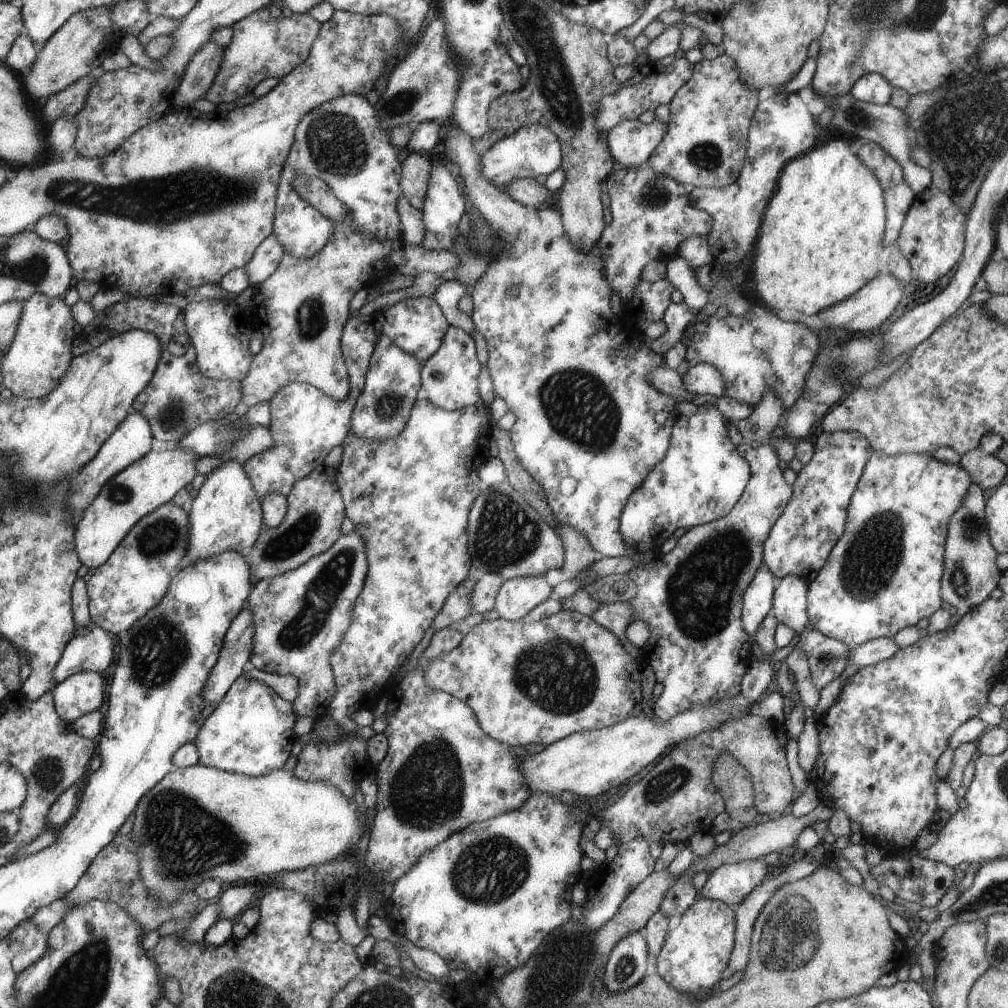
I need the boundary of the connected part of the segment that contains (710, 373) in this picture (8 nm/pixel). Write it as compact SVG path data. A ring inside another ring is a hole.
M700 363L690 366L688 372L680 376L685 388L693 396L718 399L725 394L726 380L716 367Z

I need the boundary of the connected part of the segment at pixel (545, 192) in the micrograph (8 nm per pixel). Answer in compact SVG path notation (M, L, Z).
M514 178L504 190L514 202L520 202L528 208L554 205L557 195L550 192L546 186L538 184L535 179Z

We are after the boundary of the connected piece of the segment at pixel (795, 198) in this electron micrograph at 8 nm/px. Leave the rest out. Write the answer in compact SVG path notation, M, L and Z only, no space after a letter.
M834 138L794 158L785 166L777 182L777 191L764 213L764 224L757 239L758 256L754 250L752 268L749 268L765 308L774 314L788 309L812 316L853 297L862 286L878 277L878 256L884 248L884 224L882 186L860 156L850 150L848 140Z

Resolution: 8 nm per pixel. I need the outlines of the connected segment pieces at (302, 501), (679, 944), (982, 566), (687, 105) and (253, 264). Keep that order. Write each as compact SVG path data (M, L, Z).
M326 465L318 466L317 471L311 473L309 477L298 481L288 495L288 513L281 526L262 530L261 537L258 538L252 552L247 554L249 562L249 572L254 583L271 577L289 573L298 569L298 566L305 565L310 558L326 553L341 538L342 524L348 516L345 515L345 502L342 499L340 488L337 484L337 470Z
M700 896L679 918L678 926L666 936L657 958L657 974L680 993L710 994L708 990L723 980L722 972L728 967L734 949L734 916L729 904Z
M970 484L968 492L962 498L962 504L954 512L949 525L948 541L945 545L945 578L941 582L941 595L951 607L956 608L958 616L969 614L976 606L989 599L991 592L999 587L999 581L1003 574L996 563L998 553L992 547L988 530L986 530L986 498L984 498L983 492L978 484Z
M722 53L714 60L703 59L694 65L690 82L670 102L668 130L647 164L689 189L733 185L746 164L746 136L758 104L758 91L742 82L731 57Z
M270 234L270 237L258 246L252 261L245 267L250 285L255 291L281 265L284 250L285 247L281 244L281 240L276 238L276 234Z

